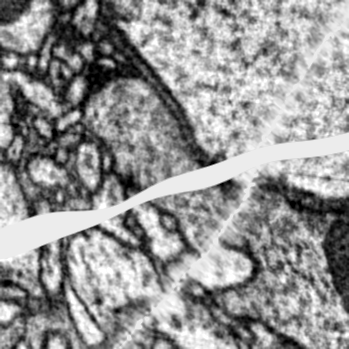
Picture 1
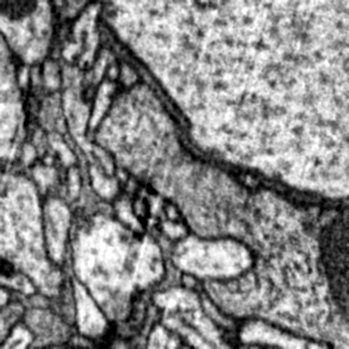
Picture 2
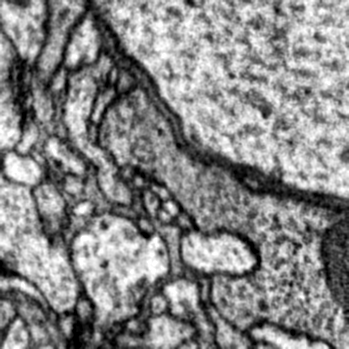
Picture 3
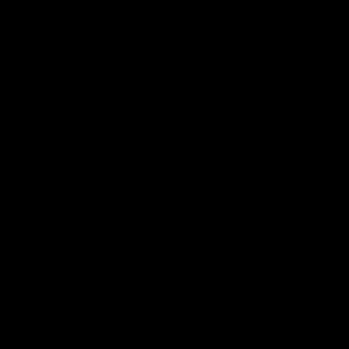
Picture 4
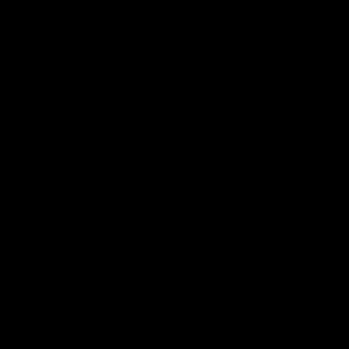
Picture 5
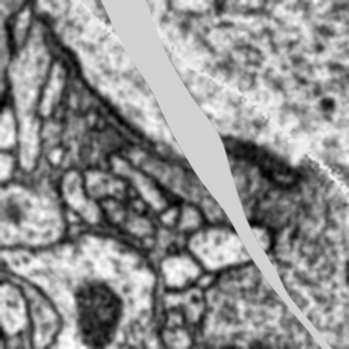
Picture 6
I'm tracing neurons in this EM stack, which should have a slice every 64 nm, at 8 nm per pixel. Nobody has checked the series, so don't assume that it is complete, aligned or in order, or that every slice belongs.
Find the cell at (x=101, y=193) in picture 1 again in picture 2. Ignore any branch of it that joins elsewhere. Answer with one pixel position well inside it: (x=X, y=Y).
(x=124, y=206)

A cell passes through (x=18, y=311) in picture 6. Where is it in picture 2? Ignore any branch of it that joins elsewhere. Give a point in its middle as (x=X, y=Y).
(x=20, y=340)

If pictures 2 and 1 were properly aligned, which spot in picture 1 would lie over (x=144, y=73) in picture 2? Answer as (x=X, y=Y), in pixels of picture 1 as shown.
(x=137, y=71)

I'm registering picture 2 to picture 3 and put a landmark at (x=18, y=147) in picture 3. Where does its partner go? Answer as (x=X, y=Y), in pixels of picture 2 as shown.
(x=22, y=142)

